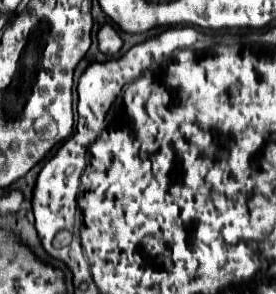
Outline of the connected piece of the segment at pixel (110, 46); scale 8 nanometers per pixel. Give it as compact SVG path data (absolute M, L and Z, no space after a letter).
M109 24L99 28L97 42L99 42L99 50L103 54L117 54L121 50L121 46L123 46L123 40L119 38L117 30L113 26L109 26Z

